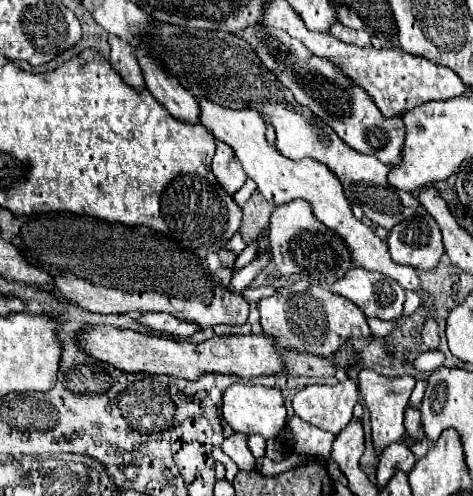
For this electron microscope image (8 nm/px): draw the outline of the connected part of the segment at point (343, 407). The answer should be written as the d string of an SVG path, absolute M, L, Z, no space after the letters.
M352 379L338 385L308 385L292 399L294 413L318 429L338 434L351 420L358 400L357 386Z

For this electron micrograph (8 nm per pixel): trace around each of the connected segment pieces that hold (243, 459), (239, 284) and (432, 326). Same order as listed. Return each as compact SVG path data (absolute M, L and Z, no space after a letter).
M234 433L232 437L224 439L222 451L240 467L240 471L250 471L256 465L256 459L252 457L252 453L246 445L246 435Z
M266 251L266 255L264 255L264 259L256 259L256 261L252 261L252 263L248 263L244 269L240 269L240 271L236 271L234 275L232 275L232 283L230 283L230 289L232 291L242 291L244 287L248 287L256 277L258 277L258 273L270 263L270 251Z
M428 317L424 327L422 327L422 341L426 343L426 347L430 351L438 349L438 343L440 343L440 337L438 337L438 323L434 317Z

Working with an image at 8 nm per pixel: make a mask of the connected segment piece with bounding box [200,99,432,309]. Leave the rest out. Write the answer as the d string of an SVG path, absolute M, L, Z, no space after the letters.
M208 99L200 101L200 123L204 127L208 127L212 131L212 135L230 145L236 153L236 157L240 159L246 175L258 185L260 193L274 205L280 203L288 203L292 199L304 199L310 203L314 217L324 223L330 231L334 231L336 235L342 237L342 241L346 243L350 257L354 261L354 265L364 267L368 271L378 271L386 277L392 277L398 281L398 285L402 289L412 289L416 291L426 309L432 309L432 295L420 285L420 279L416 275L416 269L408 267L408 265L398 265L390 259L388 253L388 245L384 241L378 239L378 235L366 227L362 221L358 221L352 211L350 211L350 203L340 187L340 181L336 181L336 175L332 175L332 171L328 171L326 167L322 167L322 163L314 163L312 159L300 159L300 161L292 161L284 155L280 155L280 151L276 151L274 145L266 143L264 131L266 131L266 123L262 119L262 115L258 111L252 109L240 109L240 111L232 111L232 109L224 109Z

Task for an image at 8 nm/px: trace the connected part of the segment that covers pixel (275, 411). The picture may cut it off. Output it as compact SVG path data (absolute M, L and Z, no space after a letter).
M234 383L224 391L222 401L224 401L222 405L224 417L234 431L240 431L246 435L256 433L256 435L262 435L264 439L274 439L278 431L286 425L286 407L284 407L284 399L278 389L270 389L262 385Z

